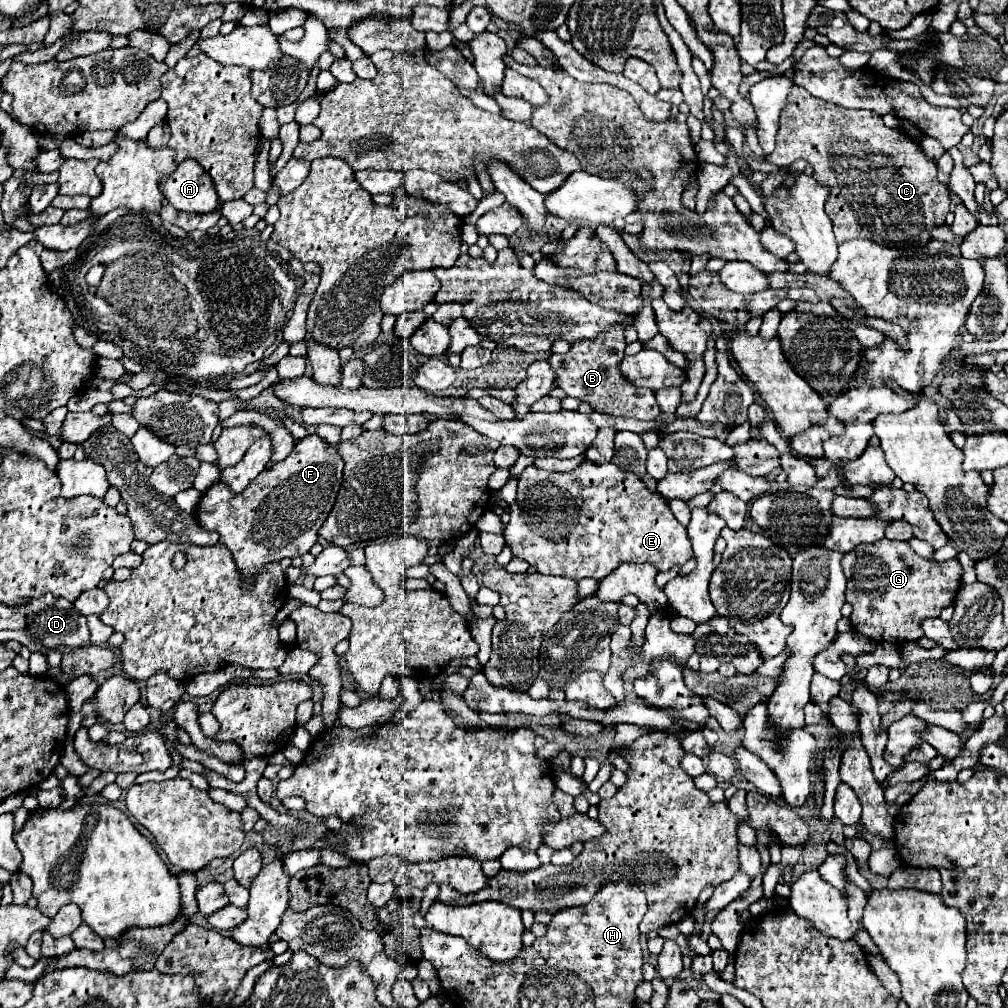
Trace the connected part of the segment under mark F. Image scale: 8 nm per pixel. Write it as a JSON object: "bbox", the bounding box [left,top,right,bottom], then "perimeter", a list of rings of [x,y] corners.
{"bbox":[195,434,343,578],"perimeter":[[[317,434],[295,442],[293,452],[283,462],[265,468],[241,494],[233,496],[225,484],[213,484],[201,498],[195,518],[201,528],[219,532],[237,568],[245,578],[259,574],[263,564],[281,558],[295,558],[315,544],[317,530],[327,520],[343,480],[343,460],[335,446]]]}

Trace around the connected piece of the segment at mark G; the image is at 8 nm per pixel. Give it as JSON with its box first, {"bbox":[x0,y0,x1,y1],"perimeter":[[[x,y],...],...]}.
{"bbox":[843,538,961,644],"perimeter":[[[881,538],[873,544],[859,544],[853,552],[847,552],[843,556],[843,572],[847,578],[847,592],[845,592],[847,602],[853,606],[853,614],[851,614],[853,630],[861,632],[863,636],[875,642],[893,642],[893,644],[919,640],[923,636],[921,620],[939,616],[939,612],[953,602],[961,578],[961,566],[957,560],[947,560],[943,564],[937,564],[917,556],[905,542],[887,540],[887,538]]]}

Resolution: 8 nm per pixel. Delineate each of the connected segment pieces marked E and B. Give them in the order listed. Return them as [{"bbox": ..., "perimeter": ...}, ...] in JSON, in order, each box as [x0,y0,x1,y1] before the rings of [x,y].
[{"bbox":[503,460,693,580],"perimeter":[[[583,460],[571,472],[545,472],[537,466],[527,466],[519,476],[519,490],[515,504],[509,506],[511,520],[503,532],[515,558],[521,558],[537,568],[541,574],[565,576],[581,580],[585,576],[603,580],[617,564],[637,562],[651,564],[659,572],[669,572],[671,568],[683,568],[683,564],[693,556],[687,528],[669,510],[665,498],[659,492],[647,490],[643,480],[637,476],[625,476],[615,464],[593,464]]]},{"bbox":[549,324,661,420],"perimeter":[[[611,324],[603,330],[595,340],[577,340],[571,344],[565,354],[551,354],[549,364],[557,374],[555,384],[567,394],[581,402],[589,402],[595,412],[603,412],[609,416],[621,418],[637,418],[637,420],[655,420],[661,412],[655,394],[645,392],[643,388],[633,388],[619,370],[619,362],[623,356],[627,342],[623,338],[623,326]]]}]

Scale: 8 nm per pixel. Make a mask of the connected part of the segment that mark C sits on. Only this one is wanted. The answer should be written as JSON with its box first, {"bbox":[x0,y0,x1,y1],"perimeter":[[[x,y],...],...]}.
{"bbox":[767,86,951,248],"perimeter":[[[793,86],[787,104],[781,110],[777,146],[767,160],[775,166],[789,166],[799,158],[807,160],[813,166],[813,178],[829,188],[825,210],[833,220],[839,244],[853,238],[867,238],[889,248],[925,246],[931,240],[931,230],[945,224],[951,198],[949,190],[937,180],[935,162],[929,160],[921,146],[905,136],[903,130],[885,126],[881,116],[871,110],[847,110],[811,96],[805,88]]]}

